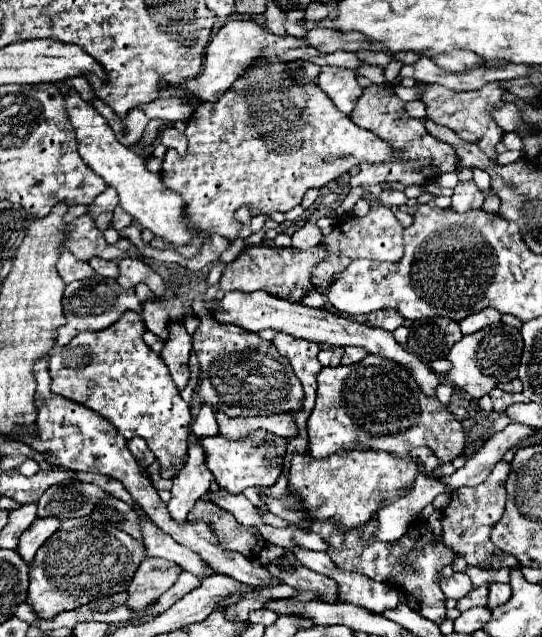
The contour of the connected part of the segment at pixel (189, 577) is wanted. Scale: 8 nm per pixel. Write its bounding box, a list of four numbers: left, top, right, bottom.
[138,571,202,621]

